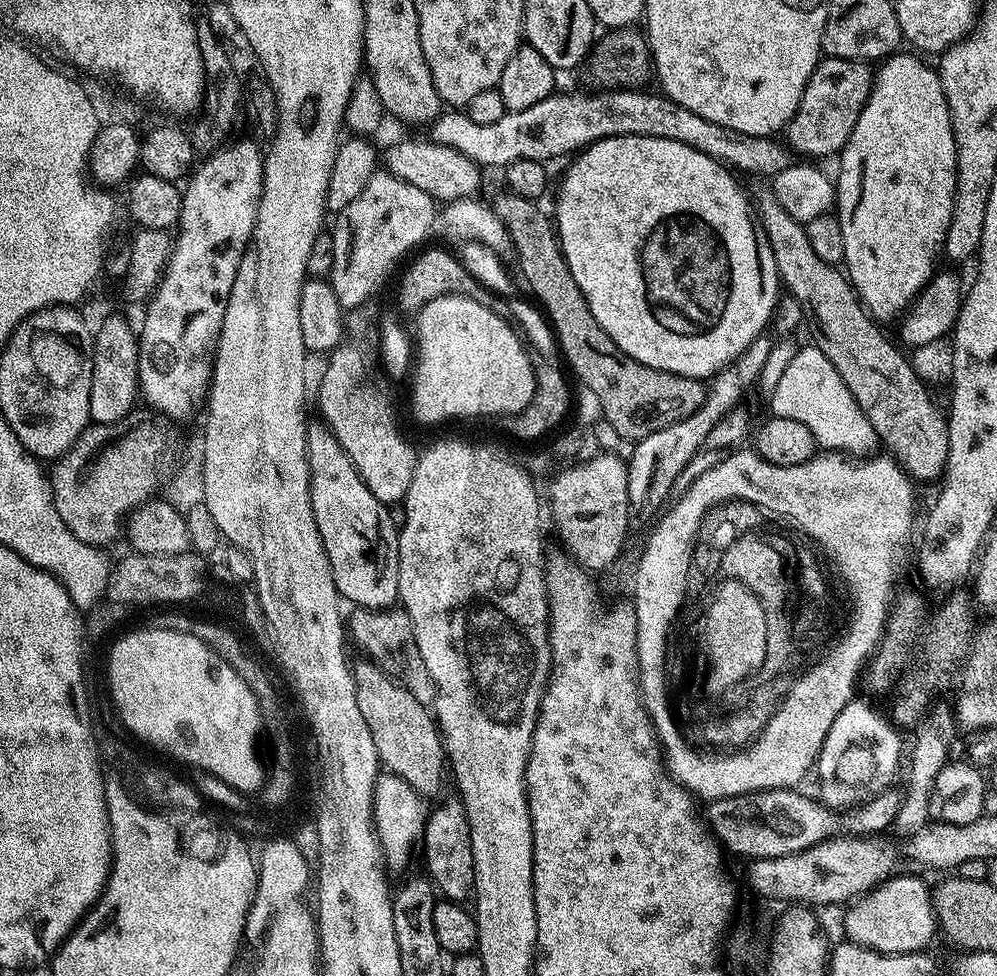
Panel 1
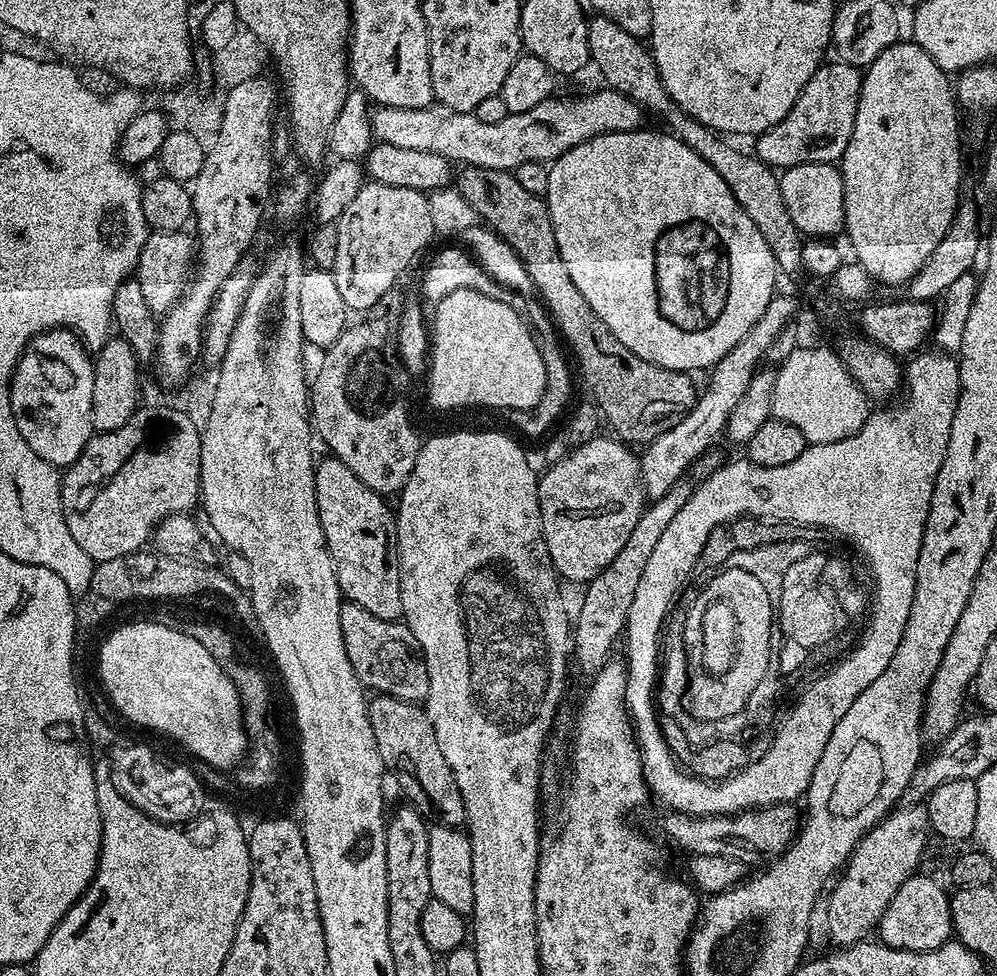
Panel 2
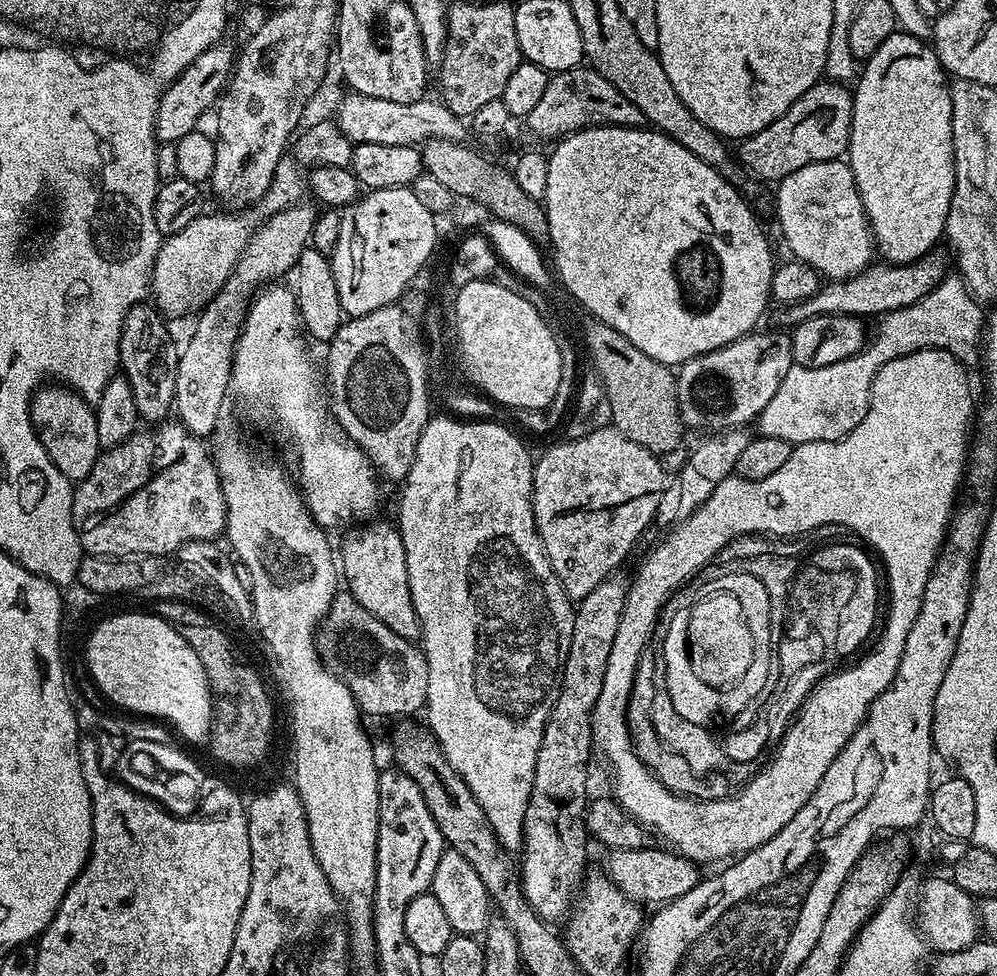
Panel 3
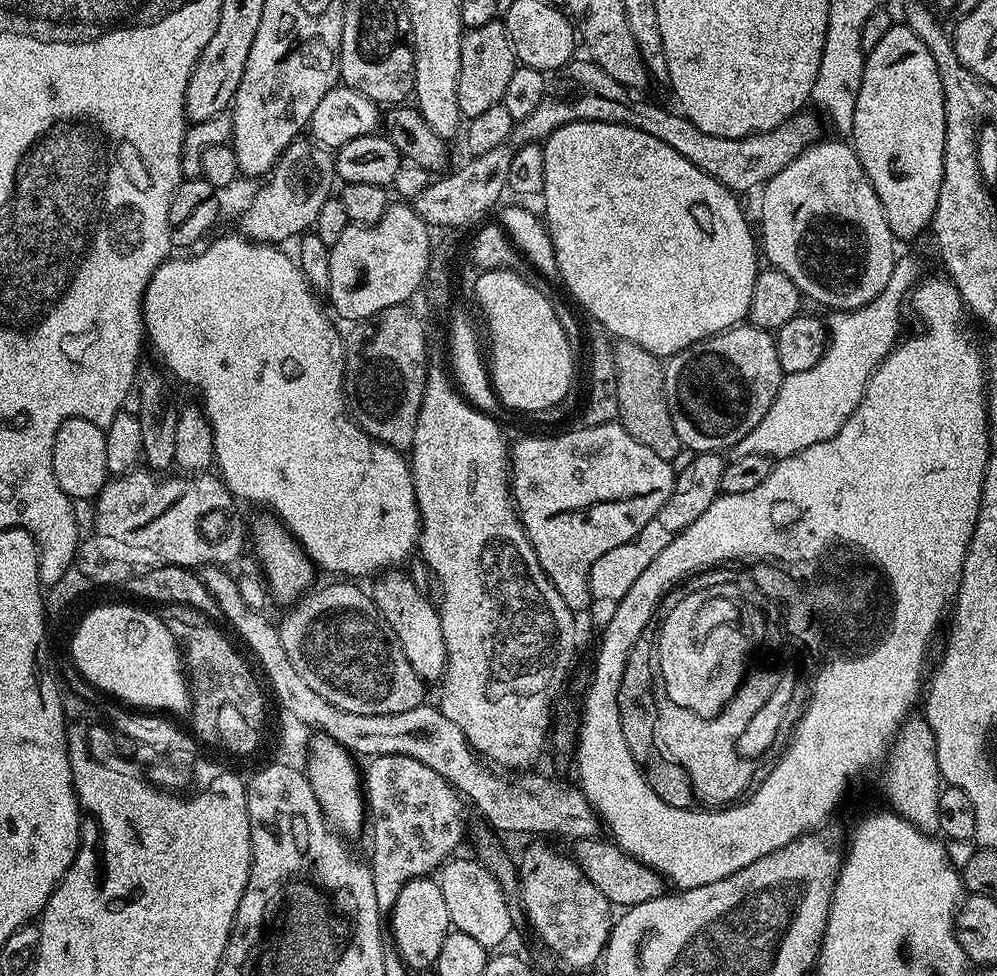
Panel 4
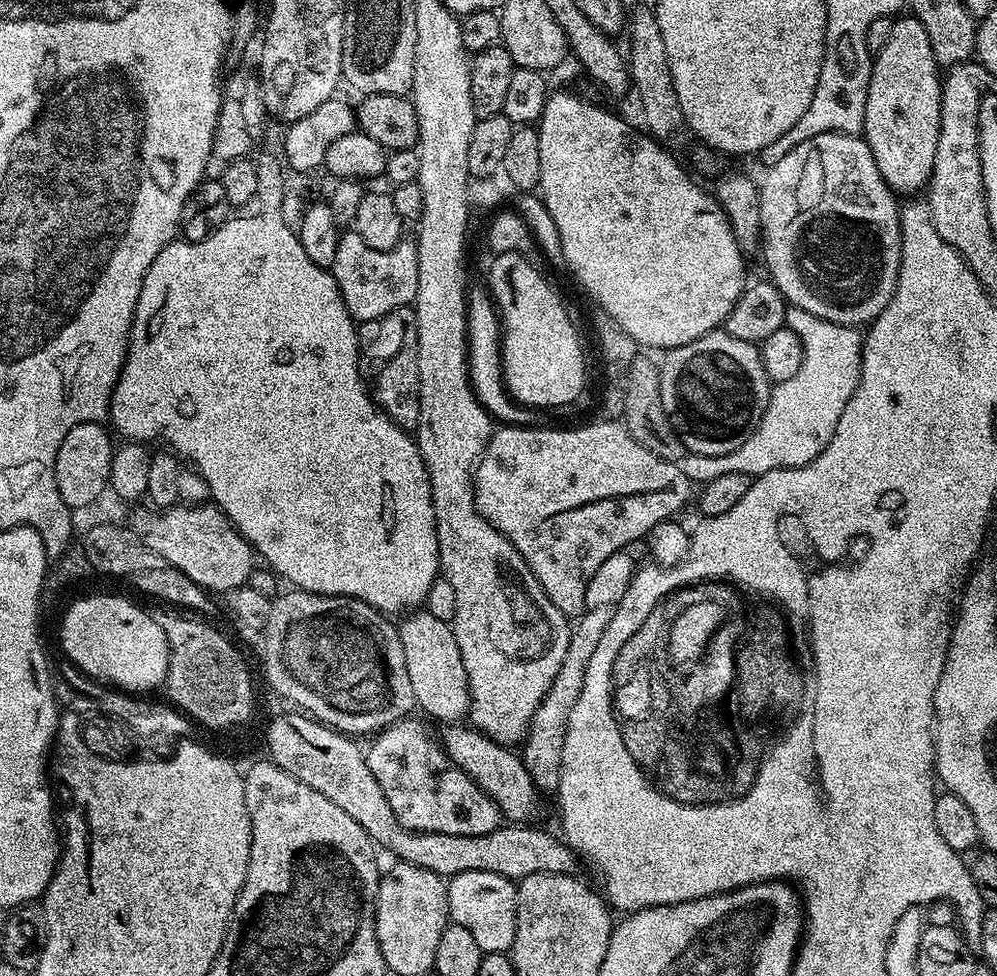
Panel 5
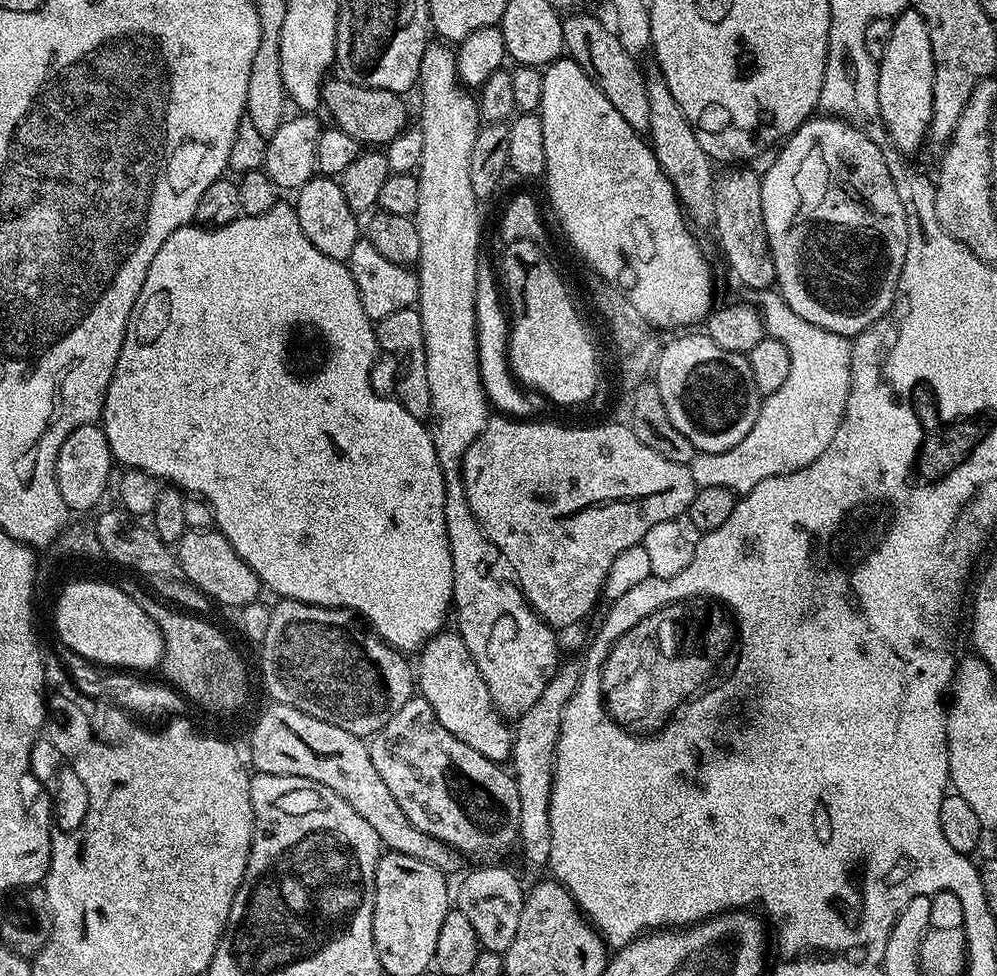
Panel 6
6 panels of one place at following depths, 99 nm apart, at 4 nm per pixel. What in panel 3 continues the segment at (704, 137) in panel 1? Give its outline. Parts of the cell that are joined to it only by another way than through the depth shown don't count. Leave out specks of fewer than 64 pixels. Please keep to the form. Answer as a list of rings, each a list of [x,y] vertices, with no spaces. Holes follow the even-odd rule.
[[[349,91],[348,97],[340,104],[340,109],[334,115],[334,122],[342,130],[342,134],[347,140],[357,144],[377,144],[378,146],[413,146],[423,145],[426,140],[460,140],[466,128],[462,125],[461,117],[455,116],[448,107],[439,99],[425,98],[415,100],[407,104],[406,102],[386,102],[386,98],[370,98],[361,92]]]

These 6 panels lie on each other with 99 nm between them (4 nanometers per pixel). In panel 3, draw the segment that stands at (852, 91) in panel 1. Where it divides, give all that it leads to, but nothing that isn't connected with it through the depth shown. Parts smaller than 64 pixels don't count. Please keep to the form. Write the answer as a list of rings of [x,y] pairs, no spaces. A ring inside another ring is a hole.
[[[822,78],[814,86],[810,86],[810,90],[806,90],[806,94],[802,94],[802,98],[798,98],[798,102],[794,102],[794,106],[786,110],[786,114],[782,114],[782,118],[770,122],[766,130],[747,137],[746,142],[739,145],[739,159],[743,167],[747,171],[749,168],[760,180],[779,182],[794,174],[794,170],[802,170],[802,166],[810,166],[823,160],[841,159],[848,151],[848,139],[852,133],[852,92],[844,88],[847,87],[843,83],[827,78]]]

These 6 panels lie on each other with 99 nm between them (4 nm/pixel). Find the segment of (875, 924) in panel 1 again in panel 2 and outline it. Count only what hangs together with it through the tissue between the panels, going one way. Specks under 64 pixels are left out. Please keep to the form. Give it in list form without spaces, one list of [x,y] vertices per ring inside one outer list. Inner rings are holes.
[[[917,874],[902,886],[898,886],[898,894],[890,898],[886,910],[878,925],[879,939],[889,948],[905,948],[911,952],[929,952],[938,950],[953,939],[952,902],[949,893],[936,880]]]

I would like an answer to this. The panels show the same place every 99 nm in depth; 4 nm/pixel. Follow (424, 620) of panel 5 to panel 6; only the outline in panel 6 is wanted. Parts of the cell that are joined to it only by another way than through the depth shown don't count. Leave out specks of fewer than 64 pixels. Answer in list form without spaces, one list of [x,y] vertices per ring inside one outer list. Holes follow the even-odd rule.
[[[459,631],[439,632],[420,649],[418,659],[418,692],[430,702],[438,722],[442,722],[458,742],[466,742],[470,750],[478,750],[478,754],[488,760],[507,761],[512,754],[513,729],[504,725],[507,723],[496,711],[490,690]]]

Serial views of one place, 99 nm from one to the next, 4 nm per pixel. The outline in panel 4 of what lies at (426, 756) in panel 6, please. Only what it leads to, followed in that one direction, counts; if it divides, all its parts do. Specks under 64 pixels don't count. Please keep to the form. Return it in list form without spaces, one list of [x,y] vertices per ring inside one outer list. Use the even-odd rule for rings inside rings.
[[[373,756],[367,761],[367,764],[368,769],[365,767],[362,772],[362,791],[366,797],[367,807],[370,809],[370,832],[372,828],[372,860],[370,859],[370,867],[374,878],[374,898],[378,898],[378,906],[381,910],[391,910],[402,890],[402,886],[406,882],[419,880],[435,873],[455,853],[452,851],[459,846],[460,839],[464,836],[463,808],[464,804],[466,808],[466,800],[452,787],[452,784],[446,778],[442,778],[442,774],[438,774],[430,766],[426,766],[426,762],[418,762],[418,758],[410,758],[409,756]]]

